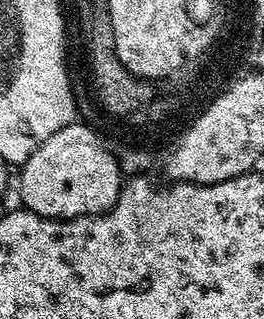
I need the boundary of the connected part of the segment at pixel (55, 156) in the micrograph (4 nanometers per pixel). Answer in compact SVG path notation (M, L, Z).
M72 122L57 134L45 138L33 154L18 169L17 184L19 180L19 196L22 207L38 216L53 218L54 220L72 220L78 216L100 216L108 212L119 200L121 187L121 173L110 147L103 145L103 140L87 124Z

